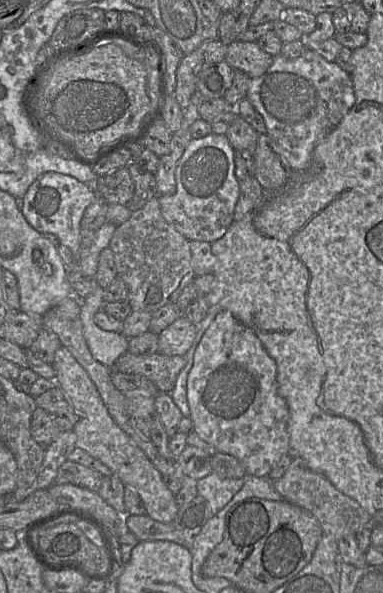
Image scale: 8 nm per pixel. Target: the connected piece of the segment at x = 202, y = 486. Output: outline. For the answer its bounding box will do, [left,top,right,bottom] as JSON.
[196,472,245,516]

